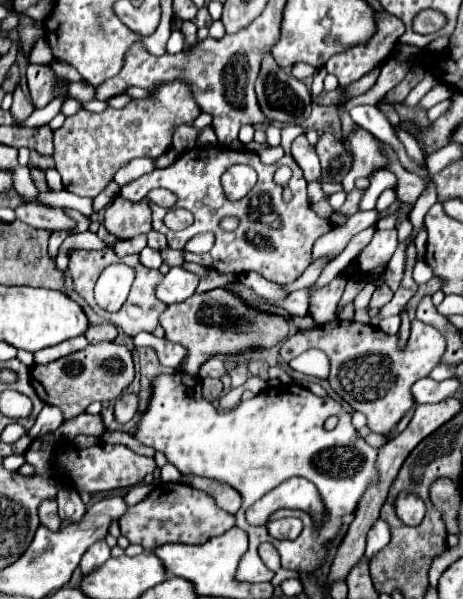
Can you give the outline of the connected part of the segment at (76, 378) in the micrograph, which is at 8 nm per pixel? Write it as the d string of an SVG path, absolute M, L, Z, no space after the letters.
M116 342L88 344L84 350L58 358L56 362L34 366L32 386L42 402L60 408L64 418L74 418L82 414L94 400L116 400L134 380L132 354L126 346Z

